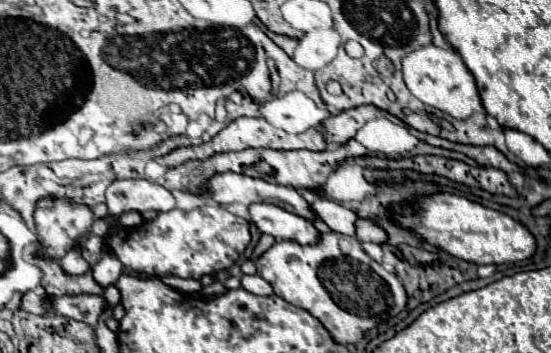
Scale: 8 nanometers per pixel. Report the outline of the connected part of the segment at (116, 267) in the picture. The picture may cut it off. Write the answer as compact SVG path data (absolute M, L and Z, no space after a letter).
M102 256L94 266L92 266L92 278L102 286L108 288L110 284L116 284L118 276L122 274L122 264L114 260L114 256Z

